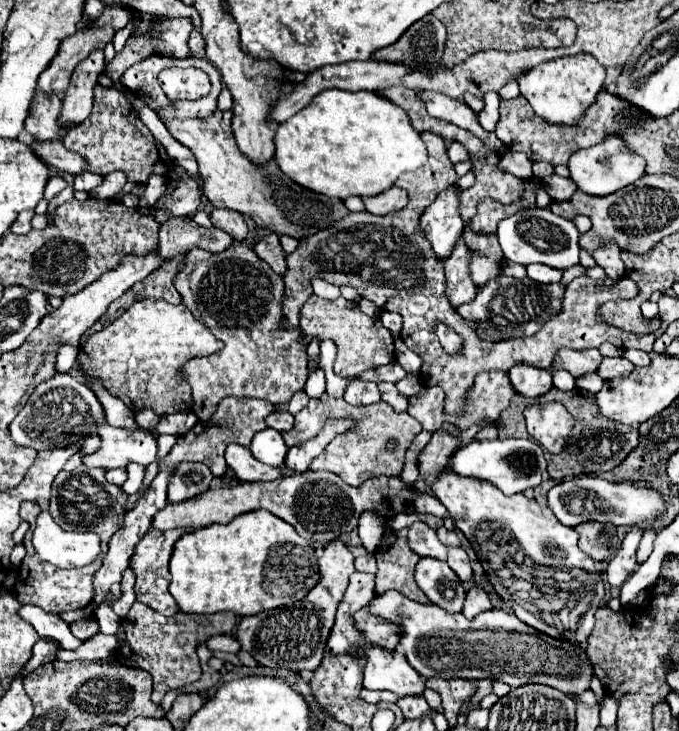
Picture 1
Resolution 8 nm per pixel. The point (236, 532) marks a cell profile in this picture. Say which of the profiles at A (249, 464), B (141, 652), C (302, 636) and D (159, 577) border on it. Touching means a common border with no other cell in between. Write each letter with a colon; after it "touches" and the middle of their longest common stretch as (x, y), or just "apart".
A: apart
B: touches (209, 613)
C: touches (290, 604)
D: touches (169, 571)

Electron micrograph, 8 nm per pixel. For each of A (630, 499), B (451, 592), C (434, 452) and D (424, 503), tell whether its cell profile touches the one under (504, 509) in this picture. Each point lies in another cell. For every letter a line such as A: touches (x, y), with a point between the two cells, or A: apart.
A: touches (558, 518)
B: apart
C: touches (441, 469)
D: touches (441, 503)

